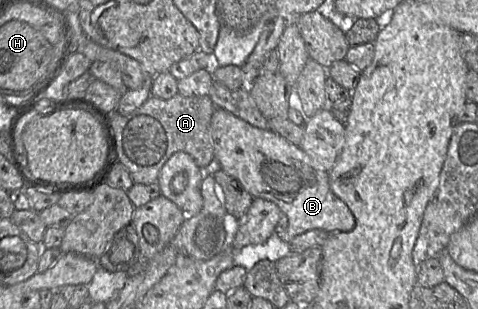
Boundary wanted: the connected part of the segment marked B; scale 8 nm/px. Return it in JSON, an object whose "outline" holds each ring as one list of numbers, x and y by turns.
{"outline":[[218,107,213,112,213,115,211,117,210,127,211,127,211,133,213,138,214,156,215,156,215,159,219,161,221,165,221,169,231,177,235,178,241,184,241,186,248,193,250,193,254,198,264,198,274,202,280,208,280,210,287,216,288,218,287,230,285,231,285,233,278,234,278,236,281,239,284,239,287,242,290,242,295,236,302,234,311,229,321,229,329,233,350,232,351,230,354,229,356,225,356,220,354,218,354,215,352,214,348,206,341,199,339,199,330,189,328,172,318,167,318,165,310,158,310,156,306,154,299,146,288,141,283,136,273,132,271,129,258,128,248,123,247,121,239,118,233,113]]}

